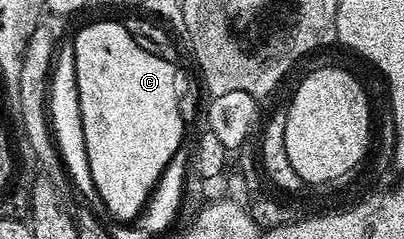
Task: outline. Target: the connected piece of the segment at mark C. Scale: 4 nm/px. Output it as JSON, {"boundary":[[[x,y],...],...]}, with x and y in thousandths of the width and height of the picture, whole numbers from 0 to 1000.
{"boundary":[[[307,92],[220,96],[176,163],[186,205],[191,385],[200,444],[200,519],[225,690],[225,741],[262,887],[290,916],[337,921],[359,874],[359,845],[394,757],[428,644],[453,611],[458,515],[448,502],[448,431],[438,418],[438,280],[364,222],[324,155]]]}

